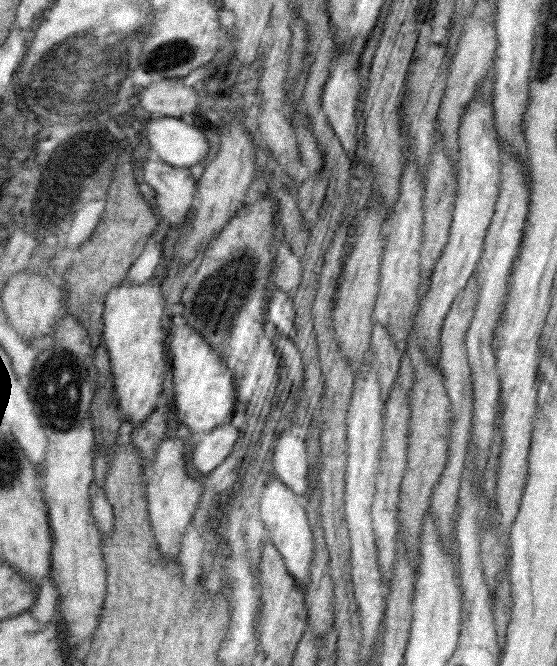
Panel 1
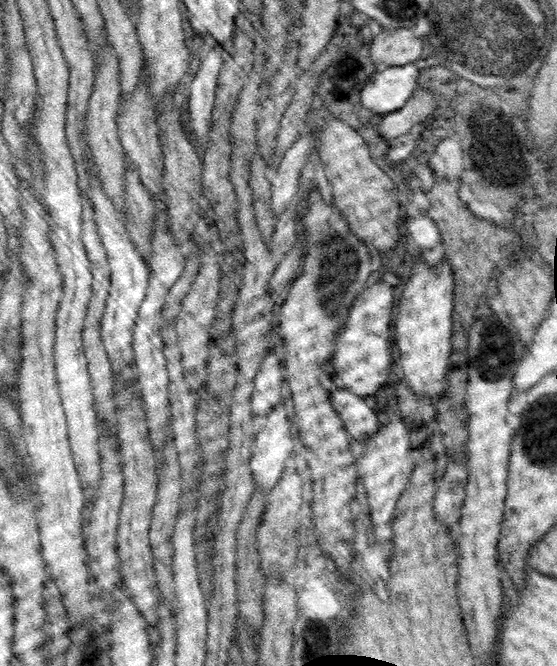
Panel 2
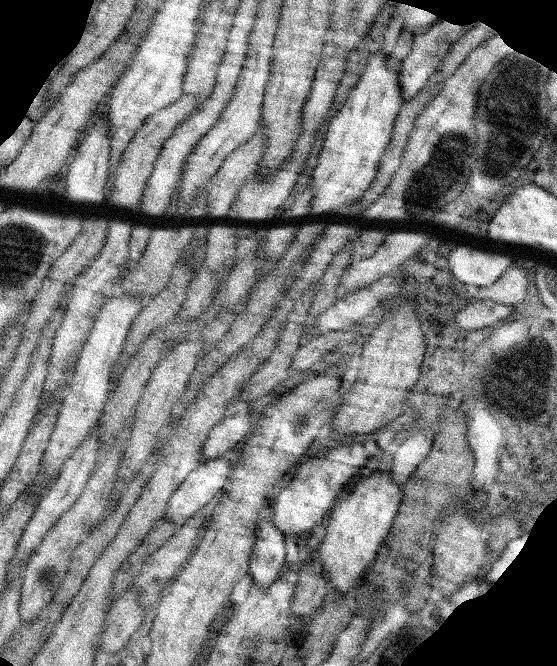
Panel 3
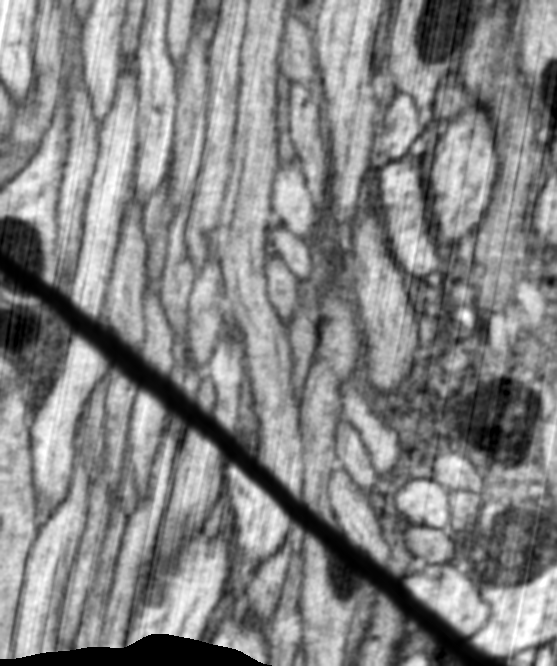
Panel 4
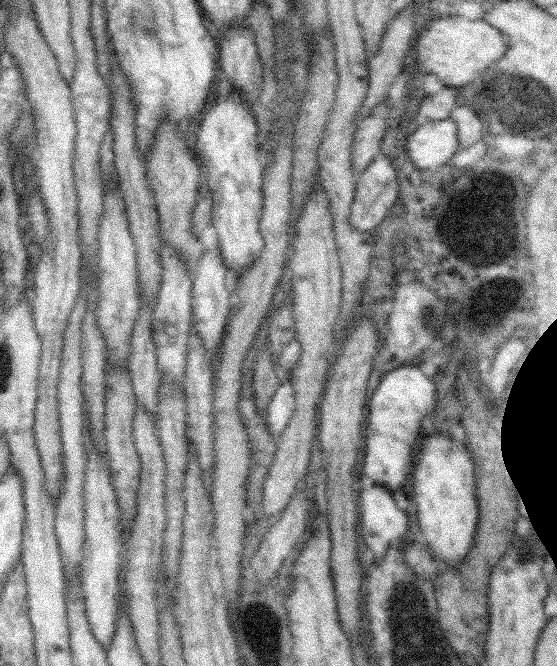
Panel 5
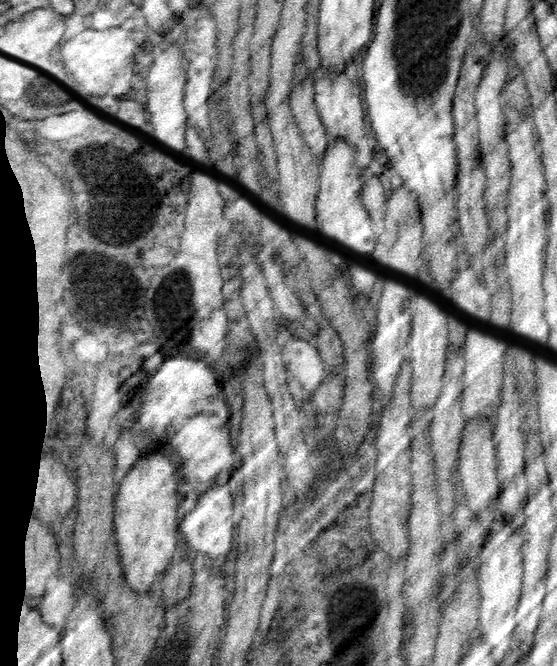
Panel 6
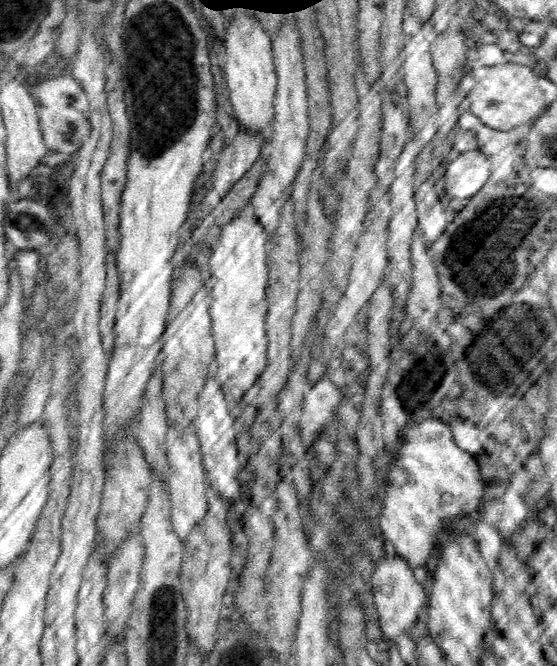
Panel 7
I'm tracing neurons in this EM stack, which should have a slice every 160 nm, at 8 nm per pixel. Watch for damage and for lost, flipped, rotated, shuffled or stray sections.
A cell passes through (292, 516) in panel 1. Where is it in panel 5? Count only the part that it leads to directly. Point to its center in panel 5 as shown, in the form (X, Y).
(281, 409)

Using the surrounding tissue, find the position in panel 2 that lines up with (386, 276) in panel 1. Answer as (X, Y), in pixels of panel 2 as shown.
(167, 223)

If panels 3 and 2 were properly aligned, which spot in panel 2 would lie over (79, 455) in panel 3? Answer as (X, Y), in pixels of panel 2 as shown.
(160, 452)

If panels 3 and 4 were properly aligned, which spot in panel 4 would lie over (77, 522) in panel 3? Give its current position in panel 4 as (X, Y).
(204, 76)

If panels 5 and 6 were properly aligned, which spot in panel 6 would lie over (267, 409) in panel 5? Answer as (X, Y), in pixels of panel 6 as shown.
(334, 382)

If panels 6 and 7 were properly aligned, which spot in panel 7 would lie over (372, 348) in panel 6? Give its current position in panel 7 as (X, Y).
(234, 409)

